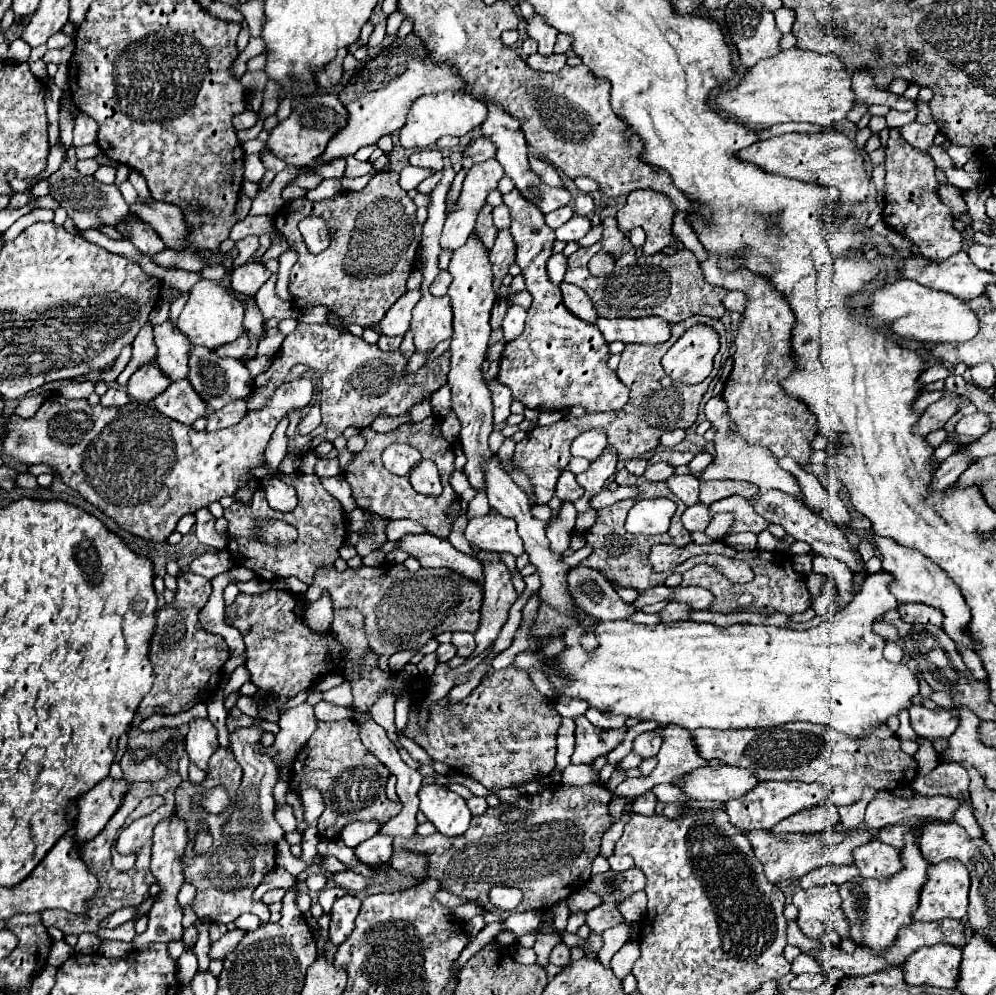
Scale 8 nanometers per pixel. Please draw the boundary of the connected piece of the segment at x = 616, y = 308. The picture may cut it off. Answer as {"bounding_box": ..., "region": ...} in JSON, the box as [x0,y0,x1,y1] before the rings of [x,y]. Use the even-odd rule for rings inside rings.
{"bounding_box":[565,244,729,322],"region":[[[597,244],[579,248],[575,254],[569,256],[565,282],[583,288],[589,294],[599,316],[605,318],[659,316],[667,322],[681,322],[693,314],[707,314],[713,318],[721,318],[725,314],[721,300],[729,290],[711,284],[705,286],[703,272],[697,264],[697,256],[691,250],[681,248],[675,254],[657,252],[653,256],[647,254],[635,256],[635,252],[627,252],[621,258],[617,258],[615,272],[609,278],[597,278],[591,276],[591,272],[587,270],[589,258],[597,252],[595,248]]]}

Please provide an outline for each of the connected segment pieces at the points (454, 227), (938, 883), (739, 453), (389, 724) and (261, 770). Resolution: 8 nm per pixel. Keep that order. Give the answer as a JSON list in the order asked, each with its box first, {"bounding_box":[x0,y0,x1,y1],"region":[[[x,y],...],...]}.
[{"bounding_box":[441,158,503,250],"region":[[[495,158],[475,164],[469,170],[463,182],[461,196],[457,200],[457,208],[451,214],[447,214],[441,236],[441,248],[457,250],[459,246],[463,246],[463,242],[467,242],[469,234],[475,228],[477,214],[483,210],[489,192],[497,188],[501,178],[503,178],[503,166]]]},{"bounding_box":[913,860,970,922],"region":[[[945,860],[929,868],[929,878],[925,886],[921,888],[919,896],[919,908],[913,914],[915,920],[919,922],[935,922],[935,920],[945,920],[945,918],[955,918],[961,920],[967,916],[967,906],[969,904],[970,876],[969,870],[965,868],[963,862],[959,860]]]},{"bounding_box":[699,398,799,498],"region":[[[711,398],[707,404],[705,404],[705,416],[707,420],[717,426],[717,434],[715,434],[715,448],[717,448],[717,456],[715,460],[703,470],[701,478],[699,480],[747,480],[747,482],[753,482],[759,486],[761,492],[765,490],[771,490],[771,488],[777,488],[777,490],[783,490],[787,494],[793,494],[799,498],[799,486],[797,486],[797,480],[785,472],[777,460],[773,458],[773,454],[769,454],[769,450],[761,450],[759,448],[751,448],[751,446],[745,446],[745,442],[741,442],[741,438],[733,436],[731,432],[731,422],[729,422],[729,416],[727,416],[727,406],[725,406],[725,400],[723,398]]]},{"bounding_box":[371,688,397,742],"region":[[[387,688],[387,690],[381,690],[379,700],[371,708],[373,720],[387,730],[387,734],[389,734],[389,738],[393,742],[395,742],[395,724],[393,724],[393,718],[395,718],[395,710],[393,710],[395,700],[397,700],[397,696],[393,694],[391,688]]]},{"bounding_box":[221,725,285,844],"region":[[[257,725],[246,728],[239,728],[229,734],[230,748],[235,754],[235,760],[239,762],[239,766],[243,768],[243,780],[237,788],[237,796],[235,796],[235,808],[233,814],[229,816],[229,820],[225,822],[221,834],[225,836],[235,836],[235,834],[245,834],[253,840],[257,840],[259,844],[275,844],[281,840],[281,836],[285,834],[283,828],[277,824],[277,820],[273,818],[273,810],[275,810],[275,802],[273,802],[273,782],[277,780],[277,766],[273,766],[273,760],[267,754],[261,754],[257,749],[257,744],[261,739],[263,730]]]}]

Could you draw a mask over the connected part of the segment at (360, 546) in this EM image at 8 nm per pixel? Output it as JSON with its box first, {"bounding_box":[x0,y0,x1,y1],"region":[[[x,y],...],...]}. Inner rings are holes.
{"bounding_box":[357,516,387,556],"region":[[[371,516],[369,522],[373,522],[373,536],[365,536],[367,528],[361,530],[361,538],[357,542],[357,554],[359,556],[367,556],[371,554],[373,550],[377,550],[381,544],[387,542],[387,536],[385,536],[385,518],[383,516]]]}

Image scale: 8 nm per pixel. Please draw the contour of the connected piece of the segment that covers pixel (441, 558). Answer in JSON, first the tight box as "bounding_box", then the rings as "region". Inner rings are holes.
{"bounding_box":[397,532,483,584],"region":[[[429,532],[423,534],[405,534],[397,540],[397,550],[403,550],[417,558],[423,568],[451,568],[471,580],[483,584],[483,566],[475,556],[463,554],[449,544],[445,538],[437,538]]]}

